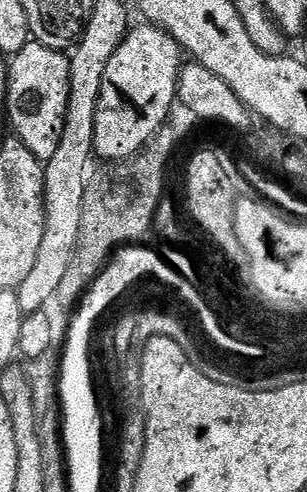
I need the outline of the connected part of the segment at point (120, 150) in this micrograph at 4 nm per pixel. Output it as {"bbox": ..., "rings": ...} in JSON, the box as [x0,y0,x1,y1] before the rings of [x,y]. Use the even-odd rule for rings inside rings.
{"bbox":[94,22,182,162],"rings":[[[147,22],[141,23],[141,25],[141,28],[133,27],[129,31],[128,36],[122,42],[122,46],[118,46],[118,50],[114,50],[114,58],[110,58],[110,62],[106,65],[106,74],[102,74],[102,94],[98,98],[98,114],[94,118],[94,152],[99,159],[101,156],[102,159],[108,160],[107,162],[124,162],[129,158],[135,157],[147,145],[159,128],[163,126],[165,120],[168,119],[169,114],[172,112],[173,105],[178,100],[180,69],[182,67],[182,59],[180,60],[182,49],[180,44],[163,28],[157,28],[156,25]]]}

